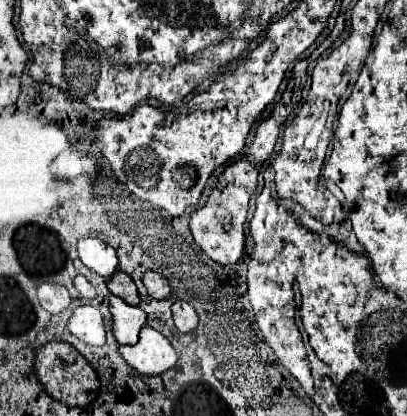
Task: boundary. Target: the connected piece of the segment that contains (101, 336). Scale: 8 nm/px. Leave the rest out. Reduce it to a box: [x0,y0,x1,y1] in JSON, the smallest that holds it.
[68,305,106,347]

